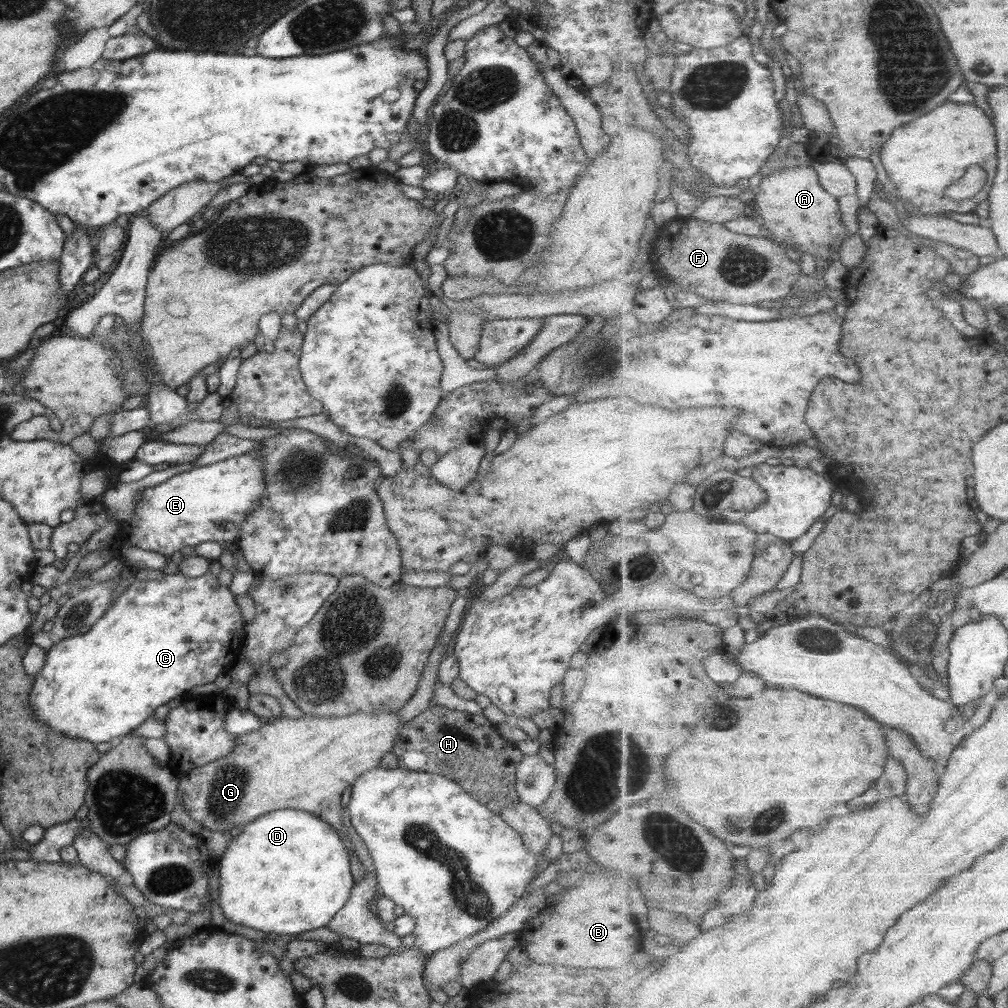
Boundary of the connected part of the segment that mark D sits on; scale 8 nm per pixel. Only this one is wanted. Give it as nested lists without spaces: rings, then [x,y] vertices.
[[[284,808],[258,816],[253,822],[242,826],[242,831],[237,837],[229,841],[220,861],[216,863],[219,877],[218,904],[223,916],[236,925],[253,928],[253,930],[257,930],[264,934],[271,934],[271,937],[279,937],[281,941],[297,936],[305,931],[325,927],[330,922],[331,918],[343,908],[345,902],[349,899],[349,894],[354,885],[351,872],[349,871],[349,854],[347,853],[347,847],[348,845],[344,837],[338,834],[330,824],[315,818],[315,816],[308,812],[293,808]]]

